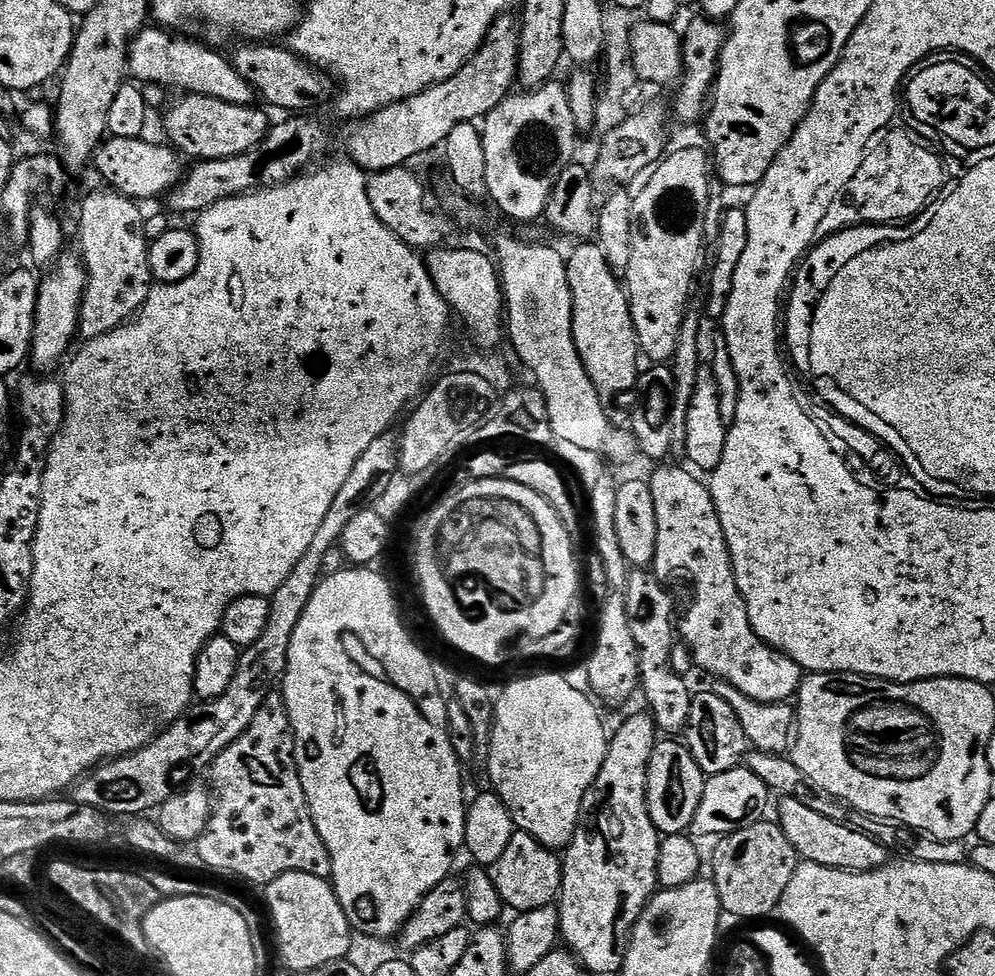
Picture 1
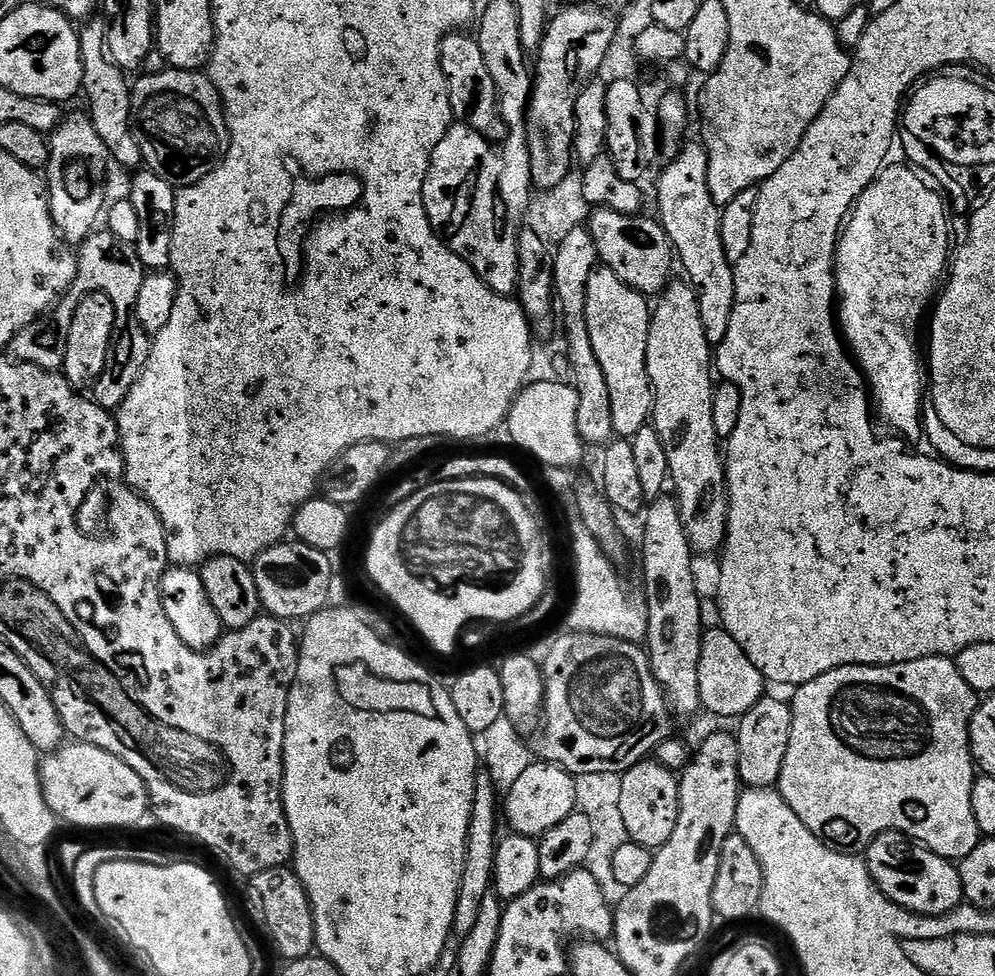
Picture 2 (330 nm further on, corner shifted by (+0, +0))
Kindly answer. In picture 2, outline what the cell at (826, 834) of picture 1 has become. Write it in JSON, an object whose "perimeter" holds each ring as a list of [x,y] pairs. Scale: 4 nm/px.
{"perimeter":[[[900,832],[878,834],[868,847],[866,863],[868,873],[883,896],[907,912],[918,916],[944,916],[965,903],[959,867],[934,854],[911,836],[903,836]]]}

